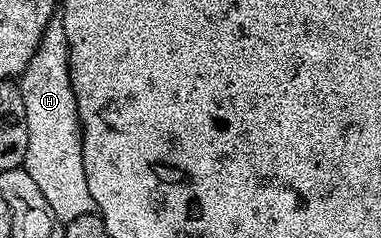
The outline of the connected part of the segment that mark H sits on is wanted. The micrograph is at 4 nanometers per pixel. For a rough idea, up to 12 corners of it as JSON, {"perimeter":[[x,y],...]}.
{"perimeter":[[61,16],[20,88],[24,162],[59,222],[95,212]]}

